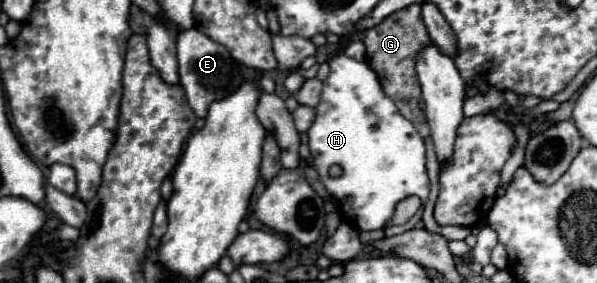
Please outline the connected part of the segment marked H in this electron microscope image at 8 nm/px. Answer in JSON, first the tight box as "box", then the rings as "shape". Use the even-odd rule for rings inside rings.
{"box":[307,54,429,236],"shape":[[[335,54],[329,60],[331,72],[327,80],[323,82],[323,94],[321,102],[317,104],[315,112],[315,122],[311,124],[307,136],[309,136],[309,148],[313,154],[313,168],[319,172],[321,182],[325,184],[327,192],[337,198],[339,202],[347,202],[351,206],[351,222],[359,230],[383,230],[385,236],[395,236],[403,234],[405,230],[415,228],[415,224],[423,216],[423,208],[411,218],[411,222],[403,226],[387,226],[387,222],[393,216],[395,204],[407,196],[419,196],[421,202],[425,204],[429,198],[429,178],[427,178],[427,168],[425,168],[425,142],[415,130],[415,126],[405,120],[399,112],[393,100],[385,96],[377,74],[365,64],[357,62],[345,54]],[[331,166],[341,166],[341,176],[333,178],[329,174]]]}

